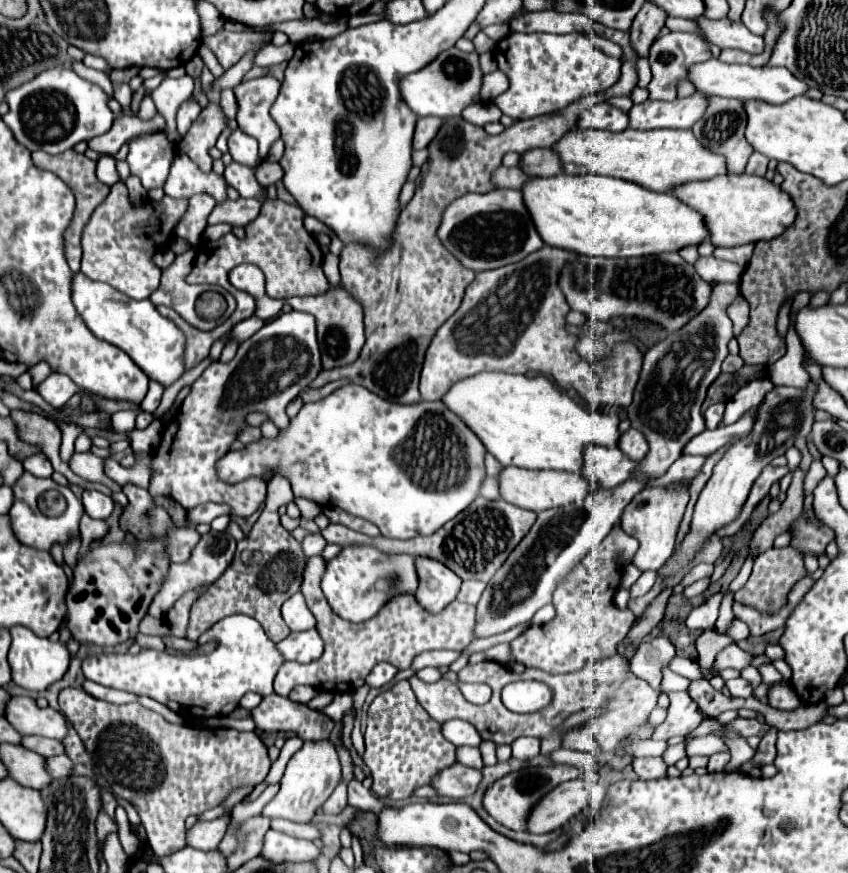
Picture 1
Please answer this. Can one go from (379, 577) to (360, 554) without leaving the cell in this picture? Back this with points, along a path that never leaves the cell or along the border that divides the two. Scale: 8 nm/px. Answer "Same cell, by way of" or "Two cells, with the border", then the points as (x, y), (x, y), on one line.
Same cell, by way of (366, 566)

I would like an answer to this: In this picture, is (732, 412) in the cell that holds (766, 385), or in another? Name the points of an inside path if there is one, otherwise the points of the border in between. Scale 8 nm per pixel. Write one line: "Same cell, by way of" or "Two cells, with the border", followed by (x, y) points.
Same cell, by way of (748, 399)

